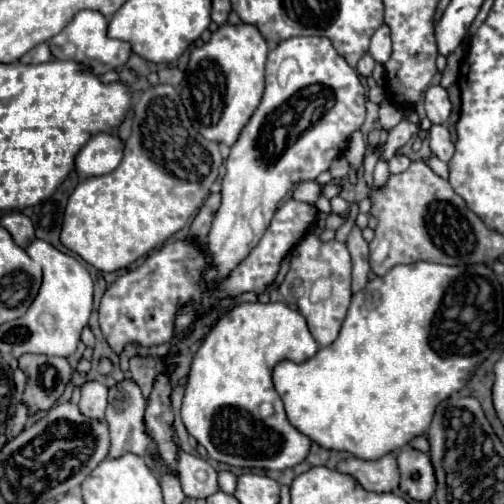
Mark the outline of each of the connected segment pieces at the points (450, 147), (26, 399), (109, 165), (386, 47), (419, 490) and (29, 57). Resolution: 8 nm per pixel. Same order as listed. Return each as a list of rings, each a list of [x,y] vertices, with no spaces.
[[[432,126],[430,128],[430,150],[440,160],[448,162],[454,154],[454,144],[450,140],[450,132],[446,126]]]
[[[24,354],[18,364],[30,378],[30,390],[24,390],[22,394],[22,404],[28,408],[28,416],[38,410],[50,410],[64,394],[66,384],[72,380],[72,368],[66,358]]]
[[[96,134],[76,156],[76,174],[80,178],[110,174],[122,158],[124,144],[118,136]]]
[[[380,26],[370,42],[370,56],[378,62],[378,64],[386,64],[386,60],[392,54],[392,40],[390,40],[390,30],[388,26]]]
[[[406,446],[396,454],[396,458],[400,468],[400,490],[414,500],[428,502],[436,490],[436,476],[430,456]]]
[[[38,44],[36,48],[32,48],[28,54],[24,54],[20,58],[20,62],[24,62],[24,64],[42,64],[48,60],[52,60],[52,52],[50,52],[48,44]]]

